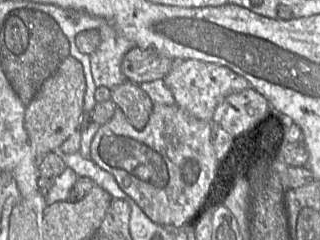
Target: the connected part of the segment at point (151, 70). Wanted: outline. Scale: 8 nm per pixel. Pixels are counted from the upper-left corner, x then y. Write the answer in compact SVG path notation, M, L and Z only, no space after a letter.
M134 47L123 57L121 70L128 81L136 84L163 79L174 66L174 60L153 49Z

